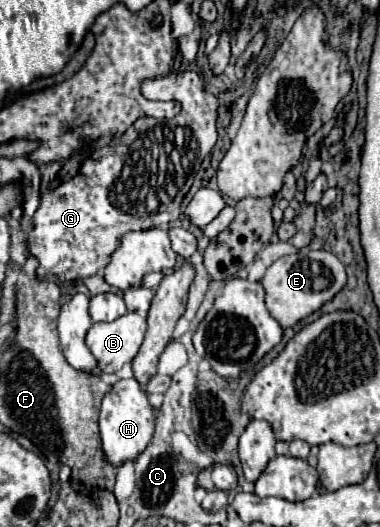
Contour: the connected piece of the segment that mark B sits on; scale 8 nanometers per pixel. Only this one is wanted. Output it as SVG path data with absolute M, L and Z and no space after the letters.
M135 311L109 323L93 323L87 331L87 347L97 357L103 373L115 373L133 361L143 341L147 323Z

